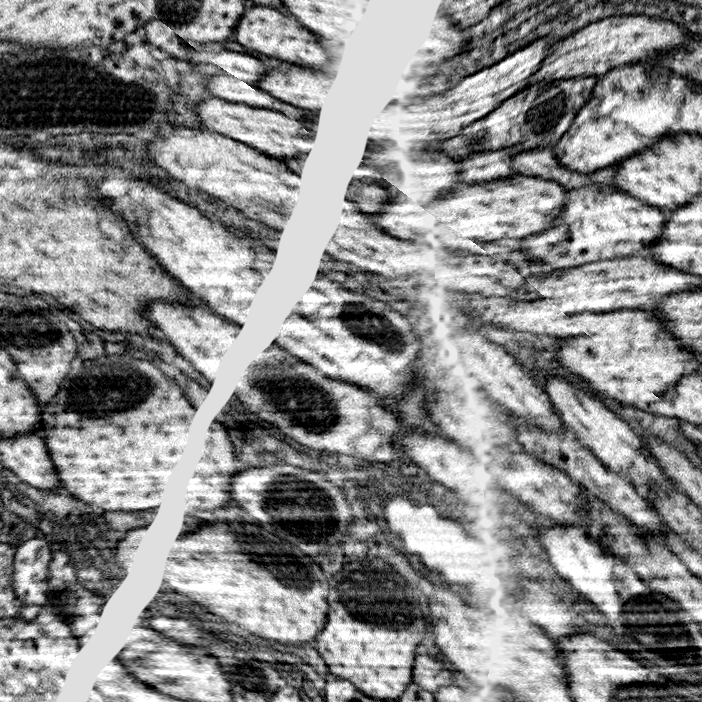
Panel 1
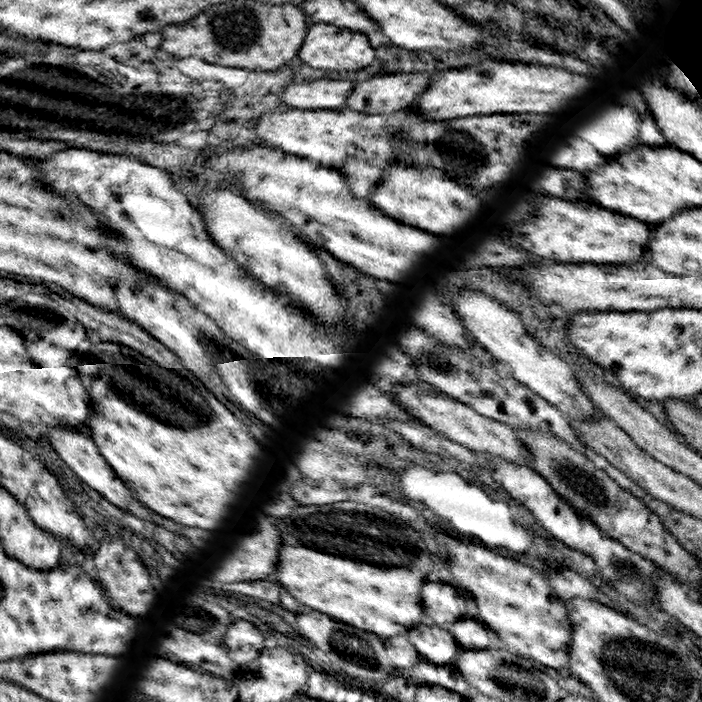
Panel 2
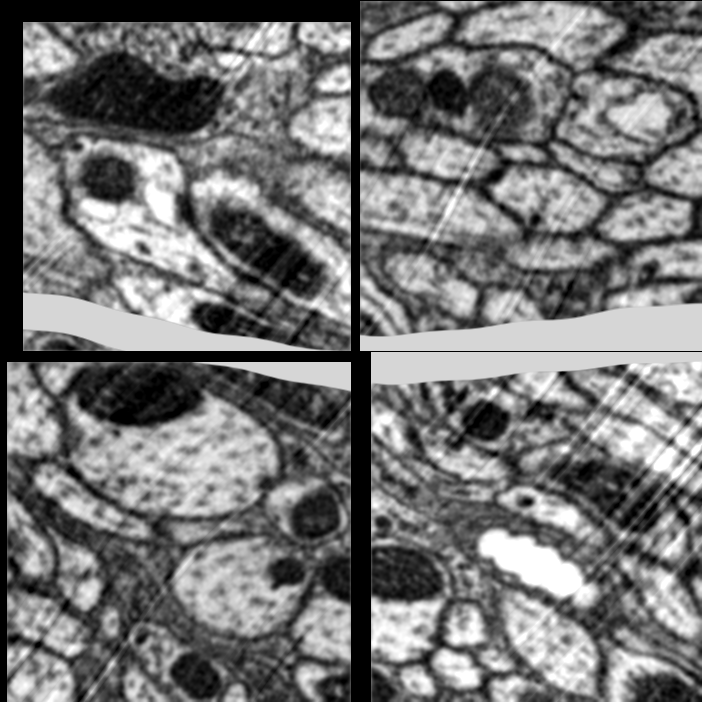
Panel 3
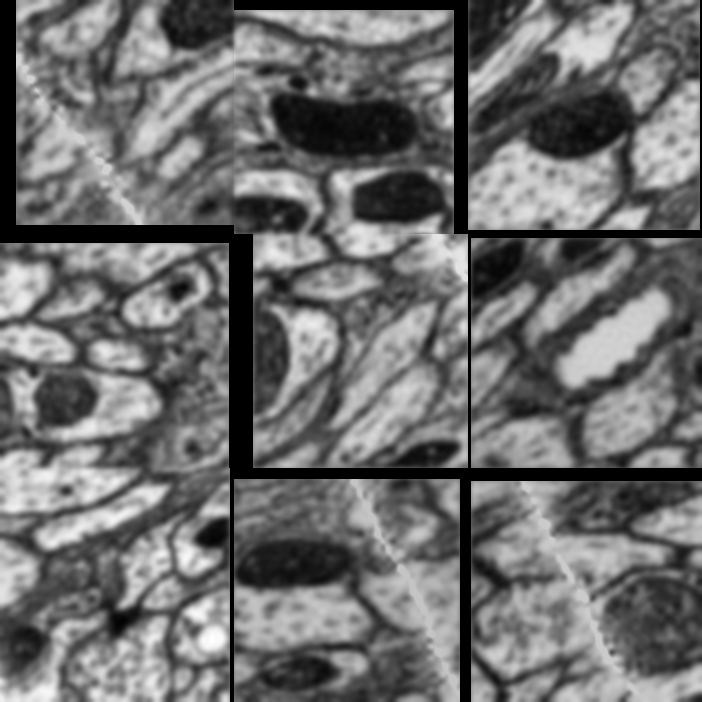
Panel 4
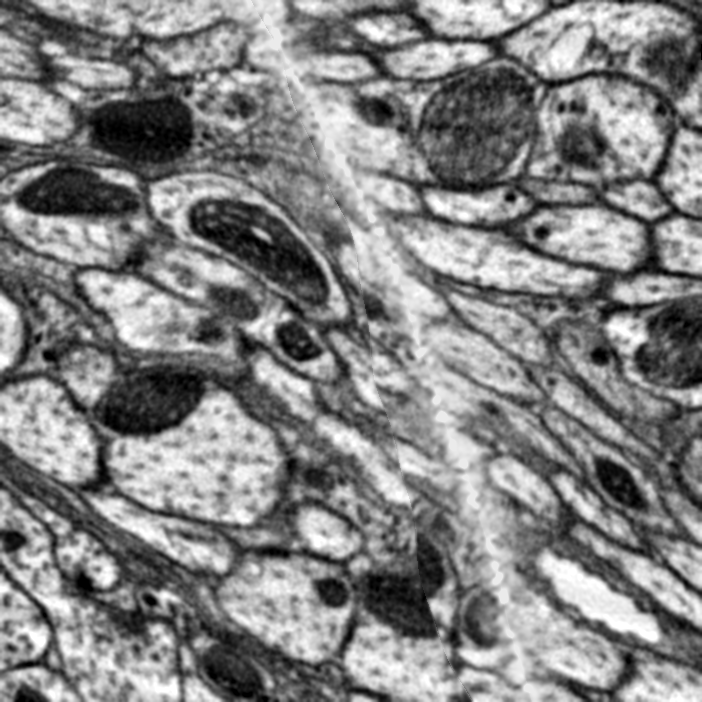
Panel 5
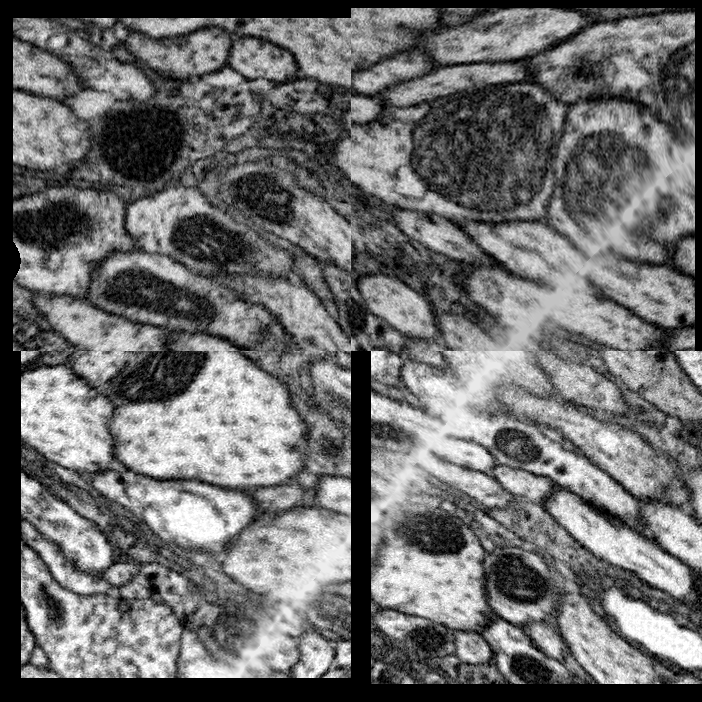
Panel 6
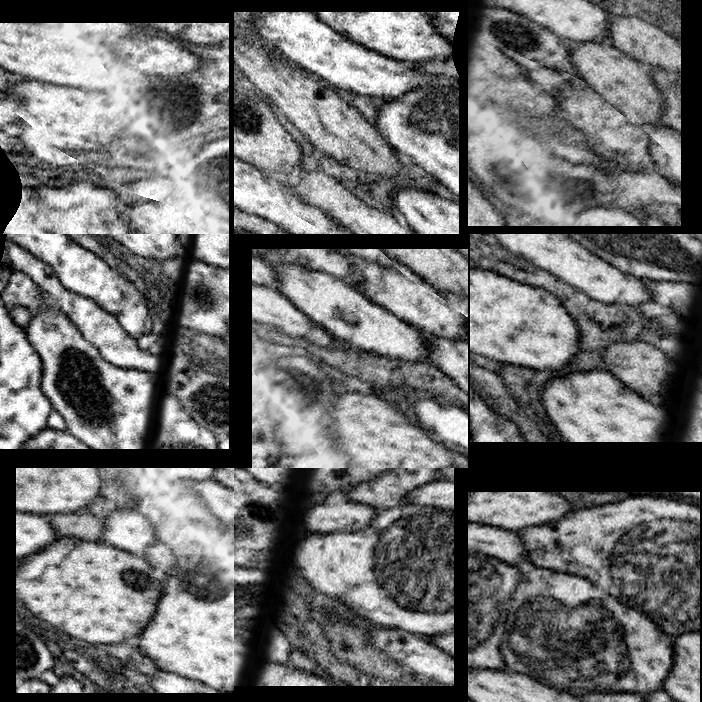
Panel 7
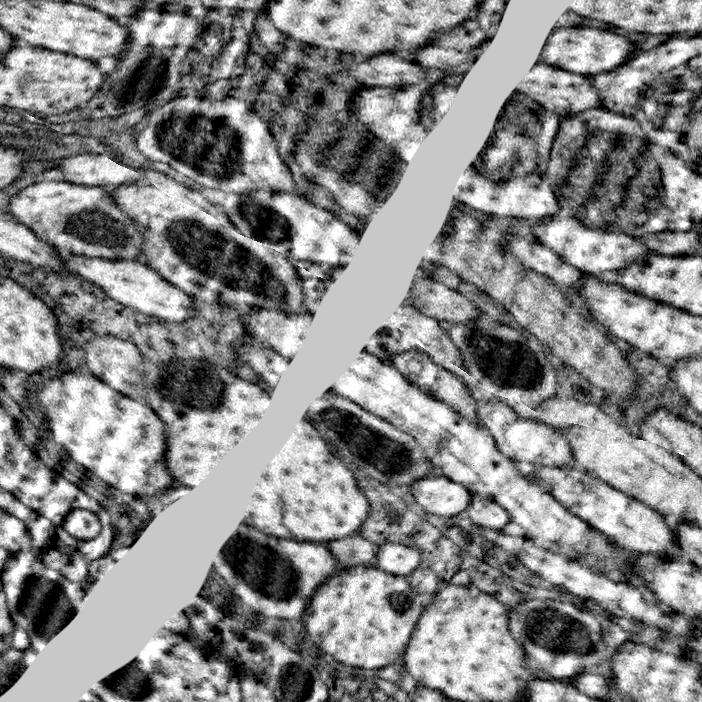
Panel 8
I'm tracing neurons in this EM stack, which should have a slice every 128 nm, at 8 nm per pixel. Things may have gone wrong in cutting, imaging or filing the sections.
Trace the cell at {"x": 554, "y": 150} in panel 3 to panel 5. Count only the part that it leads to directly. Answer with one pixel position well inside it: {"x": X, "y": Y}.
{"x": 643, "y": 200}

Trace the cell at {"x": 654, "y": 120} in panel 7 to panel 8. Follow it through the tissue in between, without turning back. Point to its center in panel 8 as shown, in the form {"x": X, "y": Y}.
{"x": 424, "y": 336}

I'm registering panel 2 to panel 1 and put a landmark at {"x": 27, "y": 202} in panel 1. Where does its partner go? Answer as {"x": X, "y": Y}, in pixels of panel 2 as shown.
{"x": 27, "y": 197}

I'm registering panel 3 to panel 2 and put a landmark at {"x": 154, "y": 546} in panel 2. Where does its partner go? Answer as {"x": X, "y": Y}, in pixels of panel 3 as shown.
{"x": 107, "y": 548}

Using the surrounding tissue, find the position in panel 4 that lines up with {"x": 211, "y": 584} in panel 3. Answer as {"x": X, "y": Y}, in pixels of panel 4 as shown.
{"x": 13, "y": 570}

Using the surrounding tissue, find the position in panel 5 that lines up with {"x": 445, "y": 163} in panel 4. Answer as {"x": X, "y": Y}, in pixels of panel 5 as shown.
{"x": 36, "y": 165}

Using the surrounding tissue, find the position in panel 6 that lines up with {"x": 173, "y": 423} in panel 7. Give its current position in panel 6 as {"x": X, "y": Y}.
{"x": 206, "y": 658}

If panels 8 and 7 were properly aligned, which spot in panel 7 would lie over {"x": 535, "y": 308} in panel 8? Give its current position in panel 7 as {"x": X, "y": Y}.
{"x": 250, "y": 55}

